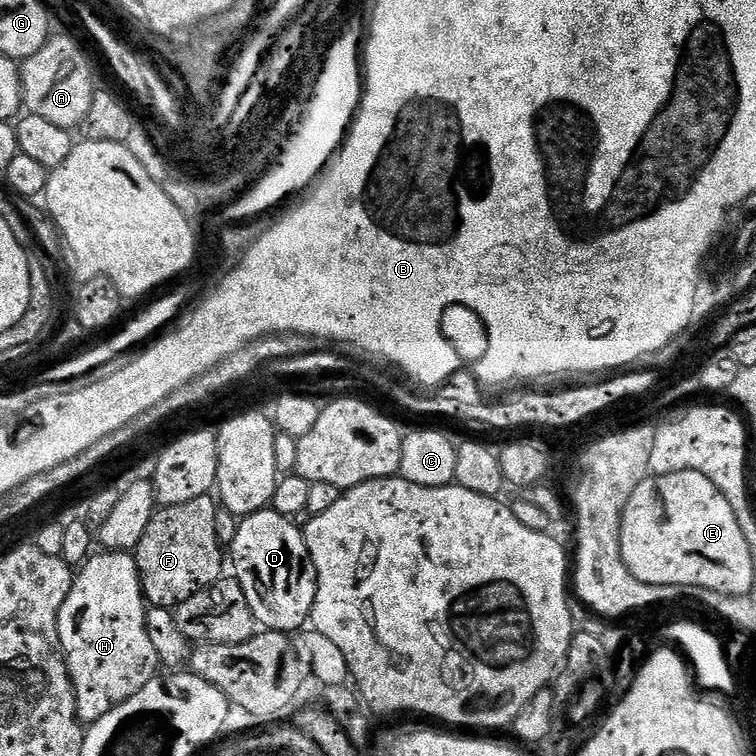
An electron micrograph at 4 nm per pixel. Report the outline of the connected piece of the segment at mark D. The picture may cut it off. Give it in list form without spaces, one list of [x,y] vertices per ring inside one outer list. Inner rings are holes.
[[[263,510],[243,517],[237,523],[237,534],[230,545],[230,564],[236,570],[235,579],[246,594],[251,612],[263,629],[294,634],[309,623],[317,598],[317,570],[308,553],[302,529],[292,523],[289,517],[273,510]]]

